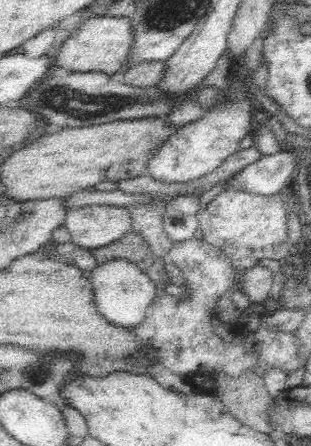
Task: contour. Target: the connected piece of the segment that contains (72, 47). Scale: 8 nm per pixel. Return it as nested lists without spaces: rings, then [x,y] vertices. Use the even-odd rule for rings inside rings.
[[[91,17],[87,19],[79,29],[73,31],[73,35],[63,43],[59,55],[55,57],[57,67],[67,68],[73,72],[103,72],[110,76],[121,71],[127,63],[127,57],[131,53],[133,43],[133,30],[131,30],[130,18],[127,17]]]

